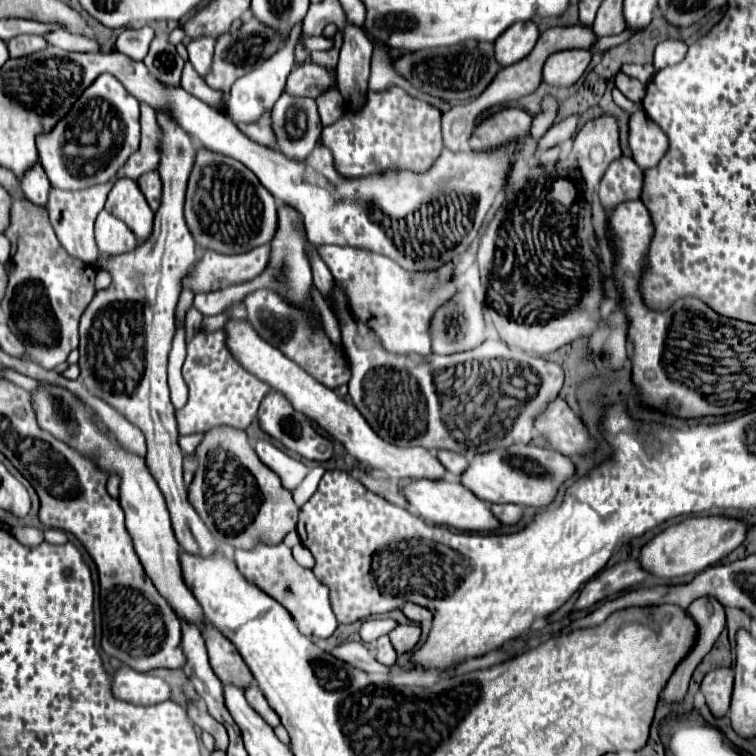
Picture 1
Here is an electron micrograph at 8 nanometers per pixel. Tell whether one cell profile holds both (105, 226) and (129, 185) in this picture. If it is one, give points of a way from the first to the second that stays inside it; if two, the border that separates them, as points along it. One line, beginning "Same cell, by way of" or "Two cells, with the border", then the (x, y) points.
Two cells, with the border (104, 209), (109, 214), (125, 222), (138, 240)

